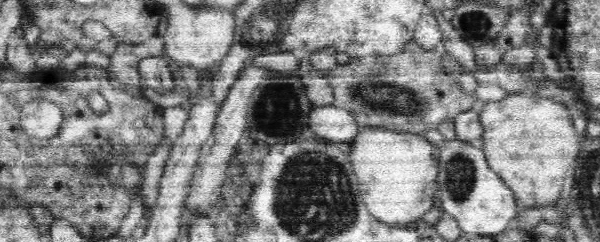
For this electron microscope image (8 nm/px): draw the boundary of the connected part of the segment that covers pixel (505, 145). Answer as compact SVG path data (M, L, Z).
M537 93L509 94L500 101L487 102L479 108L480 125L484 129L478 142L487 156L488 165L513 190L520 209L553 205L562 192L566 170L574 162L579 150L579 136L568 118L566 106L560 102L540 97Z

